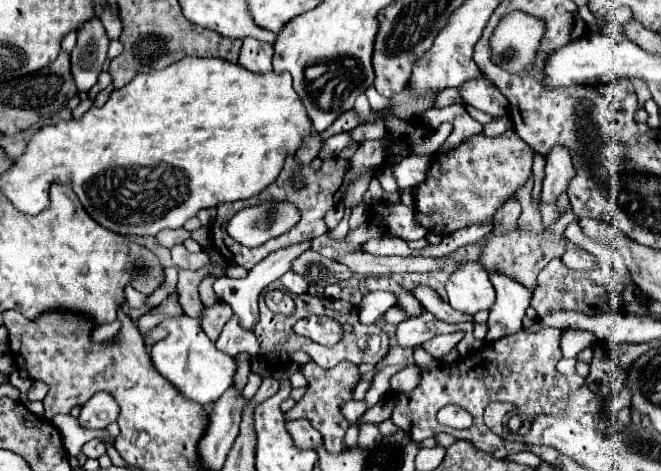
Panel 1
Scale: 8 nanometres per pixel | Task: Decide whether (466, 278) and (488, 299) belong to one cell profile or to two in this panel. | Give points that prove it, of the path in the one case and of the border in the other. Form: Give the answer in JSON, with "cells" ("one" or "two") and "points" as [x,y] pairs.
{"cells":"one","points":[[477,289]]}

